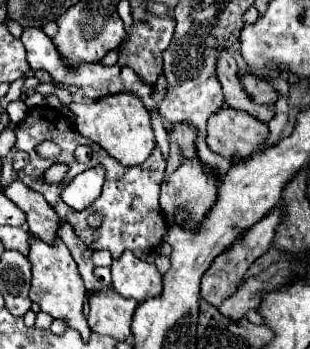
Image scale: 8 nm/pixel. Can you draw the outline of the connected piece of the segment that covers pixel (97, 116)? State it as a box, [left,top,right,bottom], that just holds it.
[72,93,156,165]

